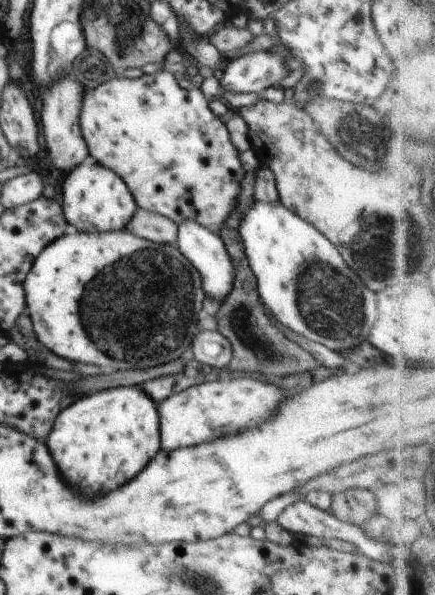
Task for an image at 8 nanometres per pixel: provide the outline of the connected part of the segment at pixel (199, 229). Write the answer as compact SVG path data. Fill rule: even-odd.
M185 220L178 225L176 246L191 265L201 273L203 291L207 293L207 297L215 301L223 301L234 288L235 268L225 244L222 243L221 236L199 225L196 221Z

